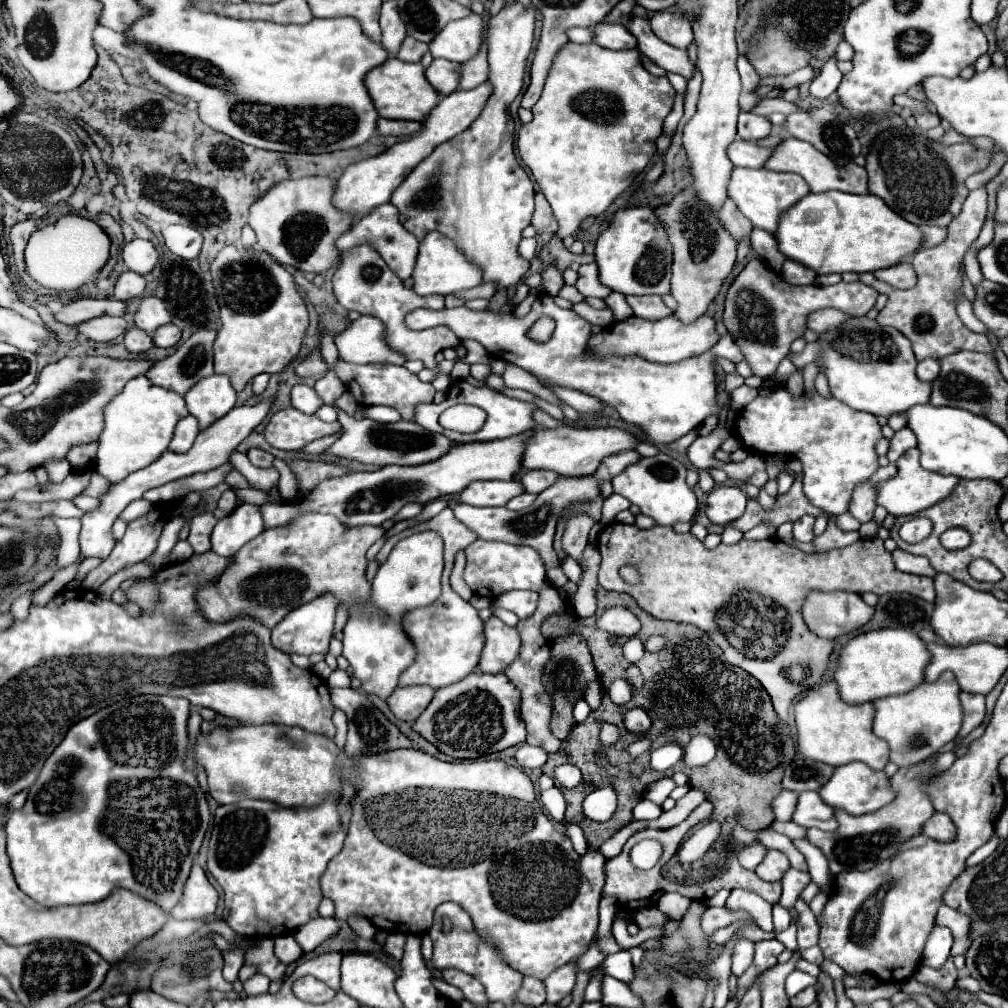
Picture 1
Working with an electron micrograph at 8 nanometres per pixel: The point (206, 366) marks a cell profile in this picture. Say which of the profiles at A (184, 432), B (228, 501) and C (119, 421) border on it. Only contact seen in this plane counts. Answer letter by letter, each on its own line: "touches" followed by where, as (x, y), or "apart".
A: apart
B: apart
C: touches (162, 386)

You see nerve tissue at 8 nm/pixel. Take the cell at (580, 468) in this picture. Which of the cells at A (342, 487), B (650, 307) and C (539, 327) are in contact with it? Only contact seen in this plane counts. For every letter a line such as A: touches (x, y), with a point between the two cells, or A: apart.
A: touches (525, 448)
B: apart
C: apart

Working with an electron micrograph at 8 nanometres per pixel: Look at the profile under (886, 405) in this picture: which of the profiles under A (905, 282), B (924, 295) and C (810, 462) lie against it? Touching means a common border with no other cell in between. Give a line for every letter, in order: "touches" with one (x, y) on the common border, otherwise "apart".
A: apart
B: touches (902, 335)
C: touches (853, 407)

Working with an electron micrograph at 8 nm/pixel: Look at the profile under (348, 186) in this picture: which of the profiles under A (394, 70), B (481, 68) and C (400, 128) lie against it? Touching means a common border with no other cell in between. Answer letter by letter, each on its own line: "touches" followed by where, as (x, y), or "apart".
A: touches (432, 110)
B: touches (473, 87)
C: touches (415, 133)

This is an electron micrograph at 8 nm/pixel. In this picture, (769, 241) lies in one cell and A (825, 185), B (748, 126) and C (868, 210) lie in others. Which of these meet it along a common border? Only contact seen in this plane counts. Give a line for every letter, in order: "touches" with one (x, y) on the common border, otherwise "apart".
A: apart
B: apart
C: touches (778, 246)

